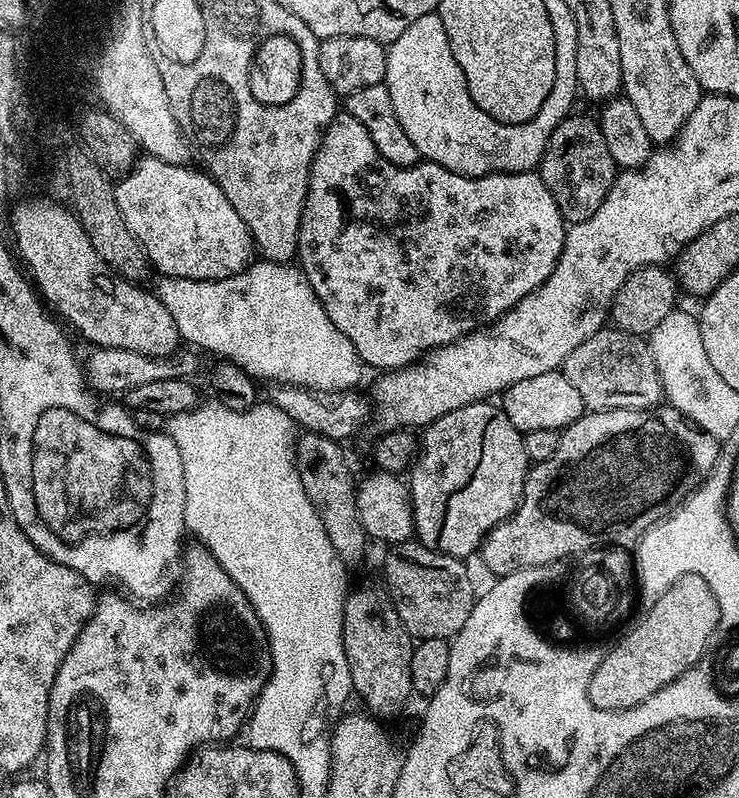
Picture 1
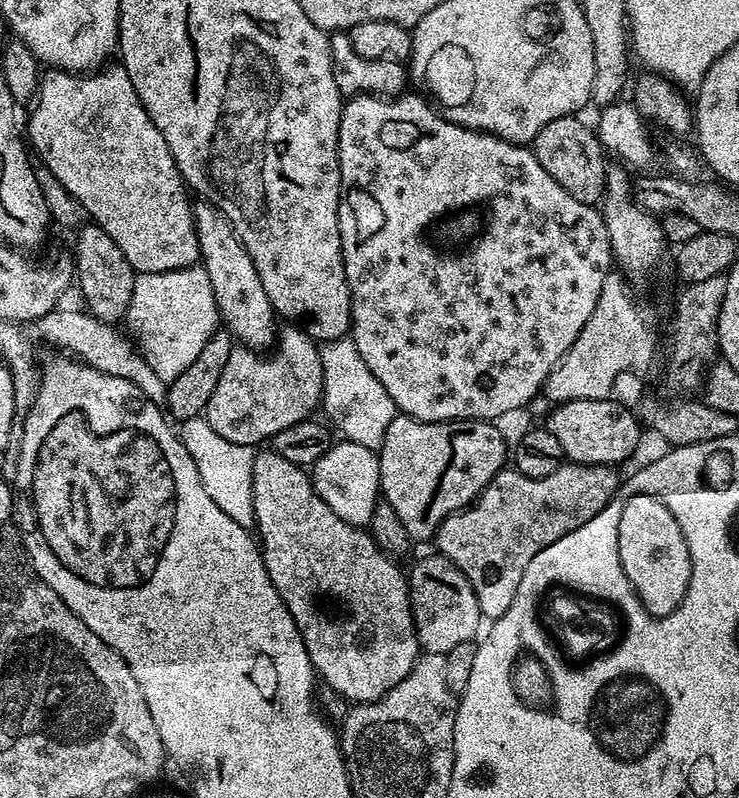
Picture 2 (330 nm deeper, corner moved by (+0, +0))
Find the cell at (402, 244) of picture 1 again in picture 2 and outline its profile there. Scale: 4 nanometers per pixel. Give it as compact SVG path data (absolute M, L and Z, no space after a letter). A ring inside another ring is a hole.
M371 94L351 97L340 111L338 126L338 159L340 159L340 205L338 206L338 230L342 238L342 258L346 270L346 282L352 303L352 326L350 339L358 346L362 362L366 362L370 374L382 382L386 394L396 404L403 415L412 416L424 424L437 424L443 420L490 420L499 421L499 416L520 408L541 395L544 379L570 350L574 338L586 326L586 318L594 312L594 302L602 290L602 282L613 267L612 247L606 234L603 215L593 205L570 198L538 162L531 147L512 144L489 132L475 132L469 128L450 122L423 95L401 94L391 98L381 98ZM478 204L486 204L488 222L475 237L476 245L461 256L444 256L442 245L432 242L438 232L447 231L451 220L465 210ZM476 272L484 274L484 290L468 290L468 282L476 282Z

